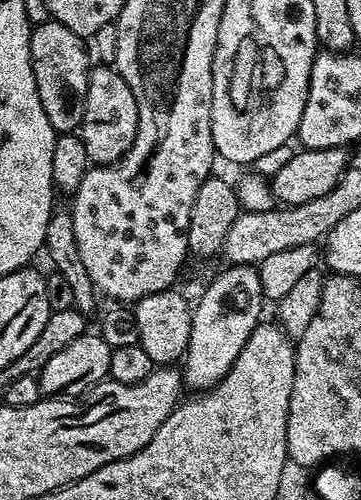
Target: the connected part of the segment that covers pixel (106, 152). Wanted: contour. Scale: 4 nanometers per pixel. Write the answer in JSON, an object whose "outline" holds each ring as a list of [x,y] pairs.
{"outline":[[[93,66],[88,73],[84,116],[78,132],[80,140],[86,145],[89,164],[117,163],[134,145],[139,120],[138,101],[134,101],[134,93],[130,85],[126,85],[124,78],[116,72],[115,66]]]}

